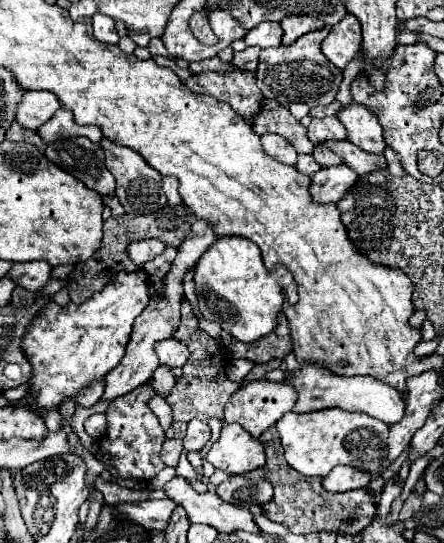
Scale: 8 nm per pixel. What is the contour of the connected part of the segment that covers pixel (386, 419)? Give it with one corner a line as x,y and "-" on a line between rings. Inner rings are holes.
303,365
303,369
291,371
285,381
293,385
297,391
297,403
293,407
295,413
311,413
311,411
339,407
345,411
361,411
387,425
393,425
403,417
405,411
403,395
373,377
339,377
319,365

